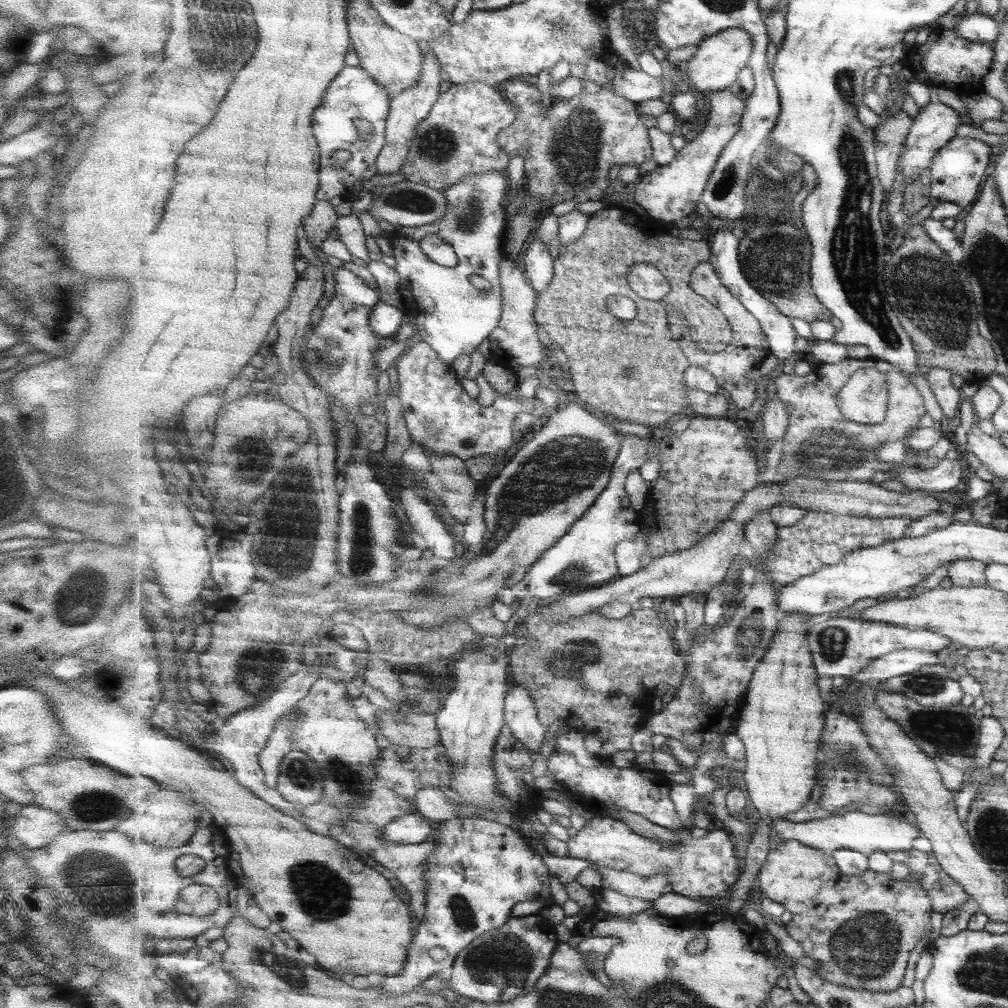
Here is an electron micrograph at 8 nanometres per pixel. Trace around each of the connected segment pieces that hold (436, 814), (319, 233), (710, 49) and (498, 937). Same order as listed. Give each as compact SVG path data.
M425 785L415 795L413 802L417 813L438 825L441 822L459 818L458 815L455 815L456 808L449 799L439 787L435 788L431 785Z
M329 200L315 203L309 217L305 218L302 235L305 235L314 246L322 250L325 239L329 239L329 232L336 227L339 214Z
M728 29L706 38L697 48L696 53L678 68L681 68L689 90L697 94L707 90L712 92L725 90L738 80L739 73L747 67L753 52L753 37L745 30Z
M537 915L511 918L507 925L479 935L458 954L449 986L455 993L487 1004L509 1002L534 991L559 946L555 929Z

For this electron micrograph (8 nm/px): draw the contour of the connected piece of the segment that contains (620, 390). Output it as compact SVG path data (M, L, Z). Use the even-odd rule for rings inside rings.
M608 205L591 214L583 236L573 244L561 247L559 259L554 261L554 275L550 285L542 290L536 300L534 319L548 333L553 343L559 344L567 356L571 373L571 394L576 395L586 407L615 421L635 423L650 429L669 426L679 416L689 412L687 399L689 388L685 384L689 366L680 342L673 340L669 330L669 308L680 310L687 321L690 337L701 350L717 353L725 350L734 340L734 330L722 310L697 294L691 286L692 273L701 263L710 262L711 247L705 241L676 239L670 235L653 234L652 221L645 220L633 210L618 205ZM634 264L652 264L667 277L671 292L659 302L645 300L631 288L628 274ZM611 297L632 298L638 306L637 316L630 321L613 316L610 311Z

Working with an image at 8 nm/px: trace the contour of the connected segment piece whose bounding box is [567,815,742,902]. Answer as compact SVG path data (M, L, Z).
M596 815L586 821L585 826L570 838L568 856L583 858L601 869L607 867L619 871L639 874L639 877L667 875L675 893L697 901L716 902L717 899L735 885L740 878L737 870L737 853L733 836L715 825L703 838L685 838L679 846L665 846L659 840L646 838L633 832L625 822L615 816Z

